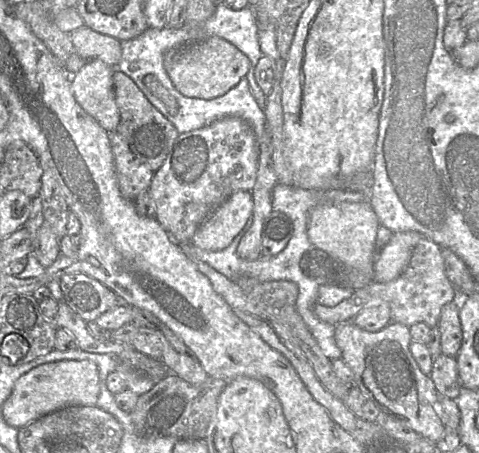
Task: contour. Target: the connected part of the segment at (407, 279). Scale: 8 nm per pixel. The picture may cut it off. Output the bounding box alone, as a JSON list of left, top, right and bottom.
[313,238,456,328]

